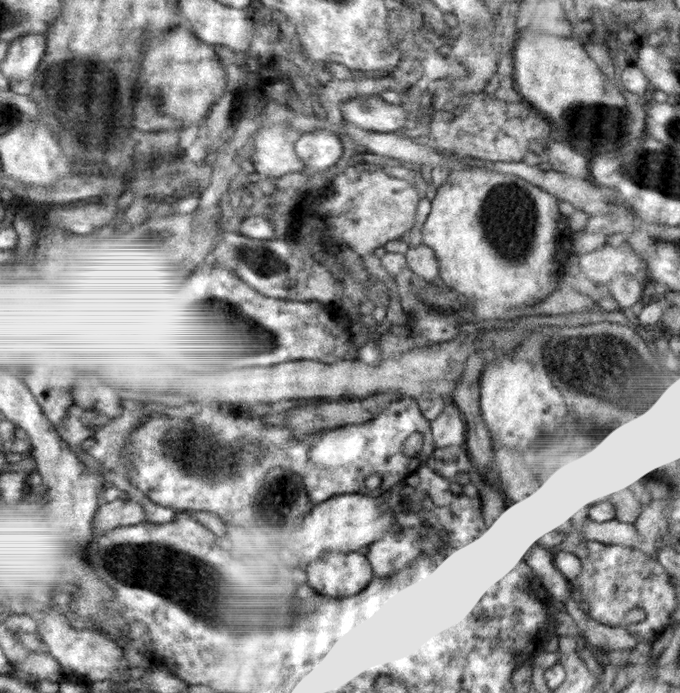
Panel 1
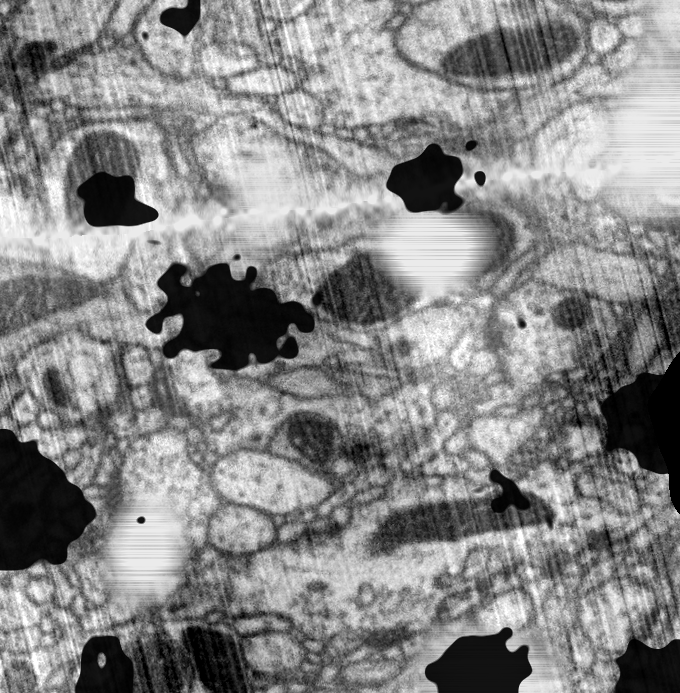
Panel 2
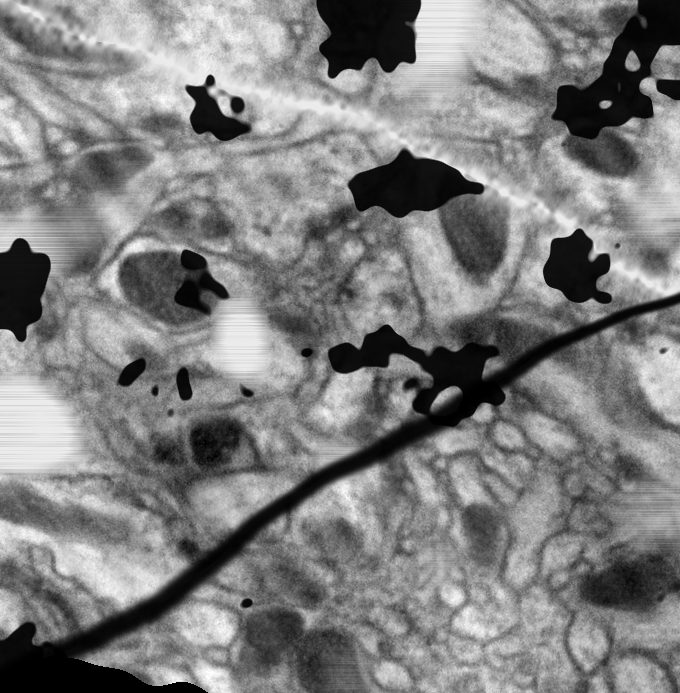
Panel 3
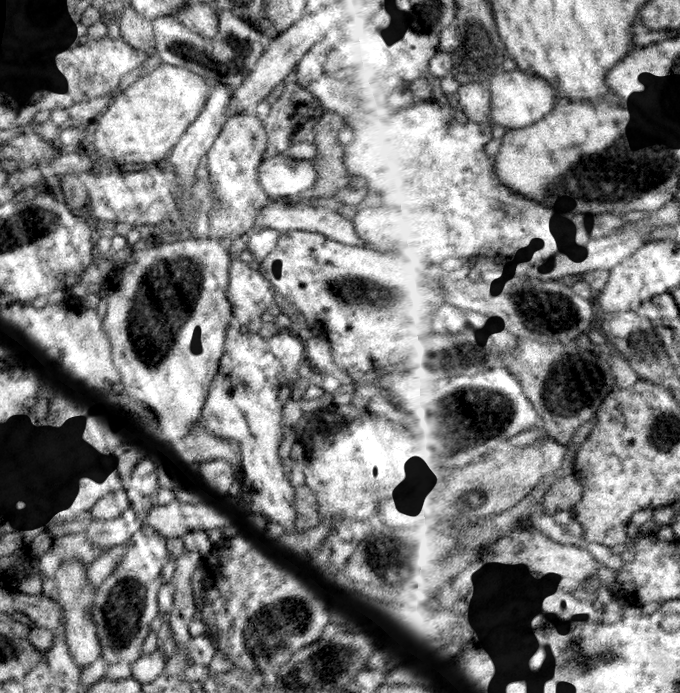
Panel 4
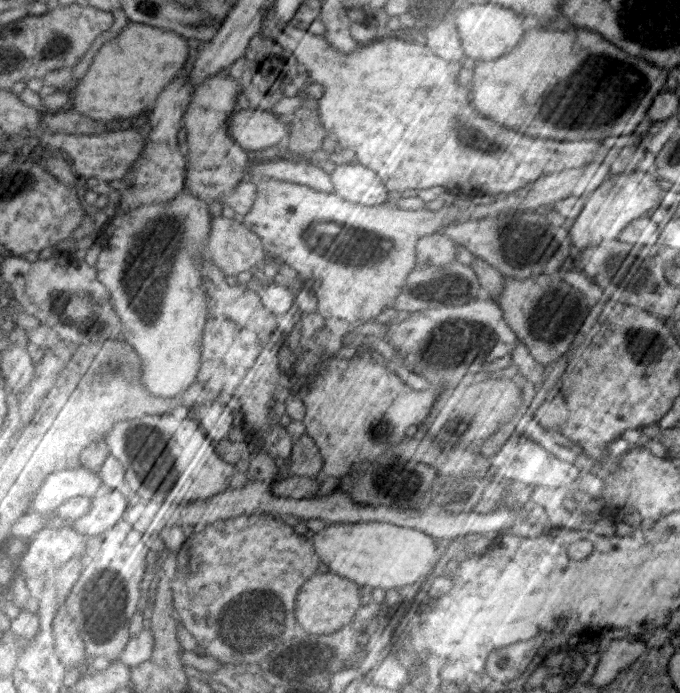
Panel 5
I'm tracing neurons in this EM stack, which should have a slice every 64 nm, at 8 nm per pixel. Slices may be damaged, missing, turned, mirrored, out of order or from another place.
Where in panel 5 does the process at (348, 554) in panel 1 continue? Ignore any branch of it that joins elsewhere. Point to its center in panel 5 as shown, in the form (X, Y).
(326, 603)

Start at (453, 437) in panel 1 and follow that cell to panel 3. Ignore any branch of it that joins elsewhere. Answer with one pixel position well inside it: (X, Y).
(400, 403)

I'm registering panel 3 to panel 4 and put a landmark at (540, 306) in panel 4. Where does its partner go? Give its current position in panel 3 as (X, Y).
(108, 168)

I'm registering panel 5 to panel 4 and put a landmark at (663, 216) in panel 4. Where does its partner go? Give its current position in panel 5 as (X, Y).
(632, 142)

